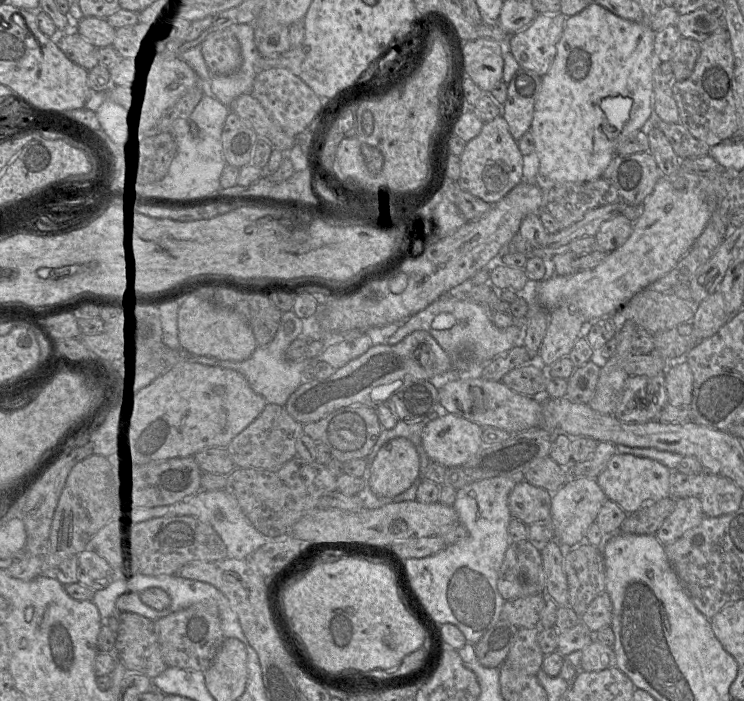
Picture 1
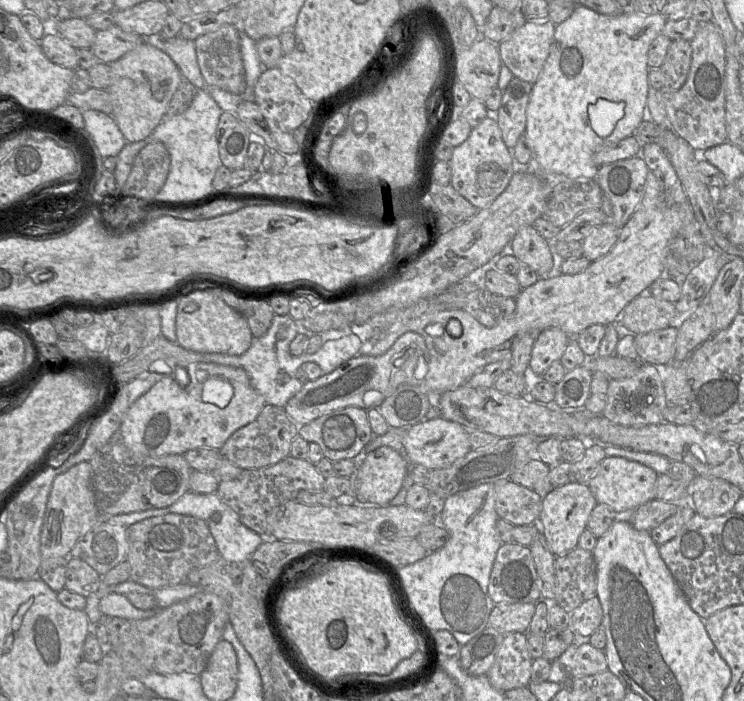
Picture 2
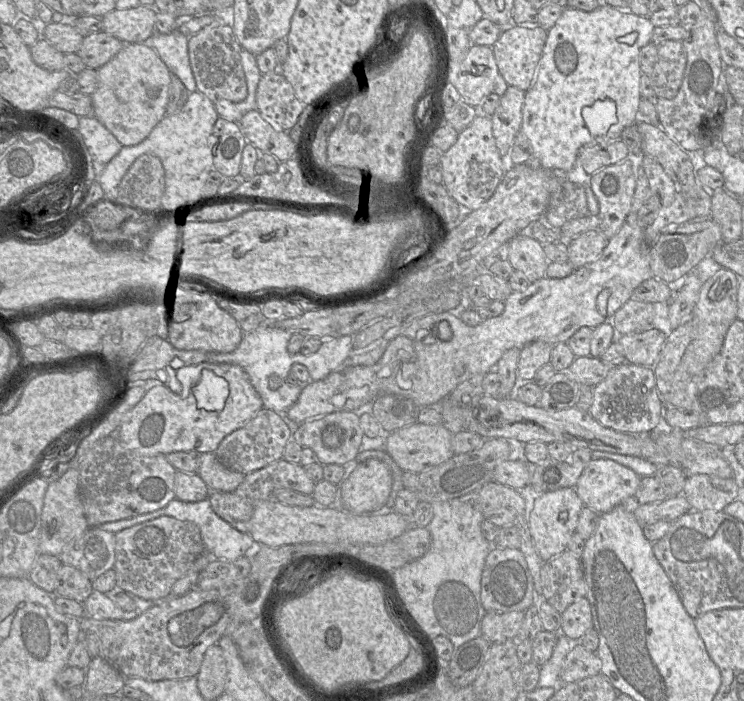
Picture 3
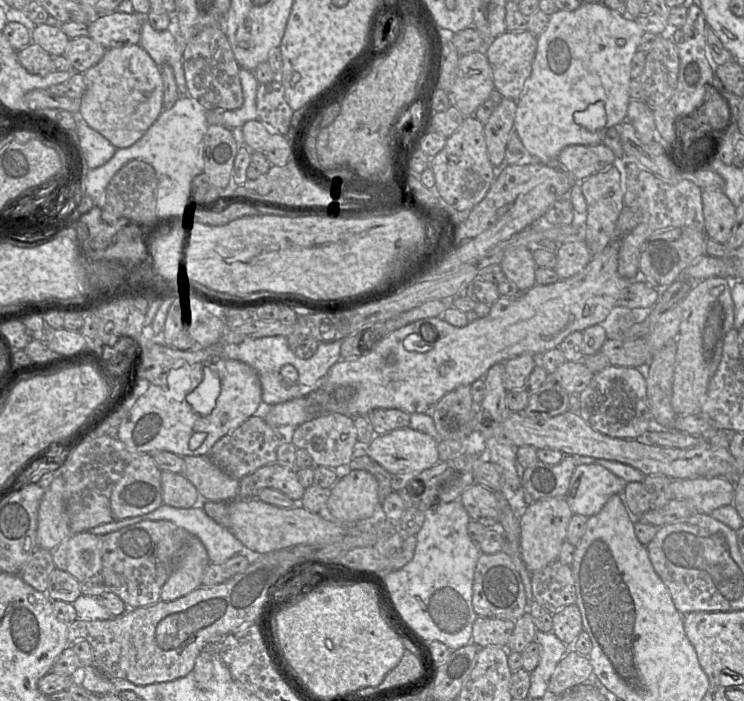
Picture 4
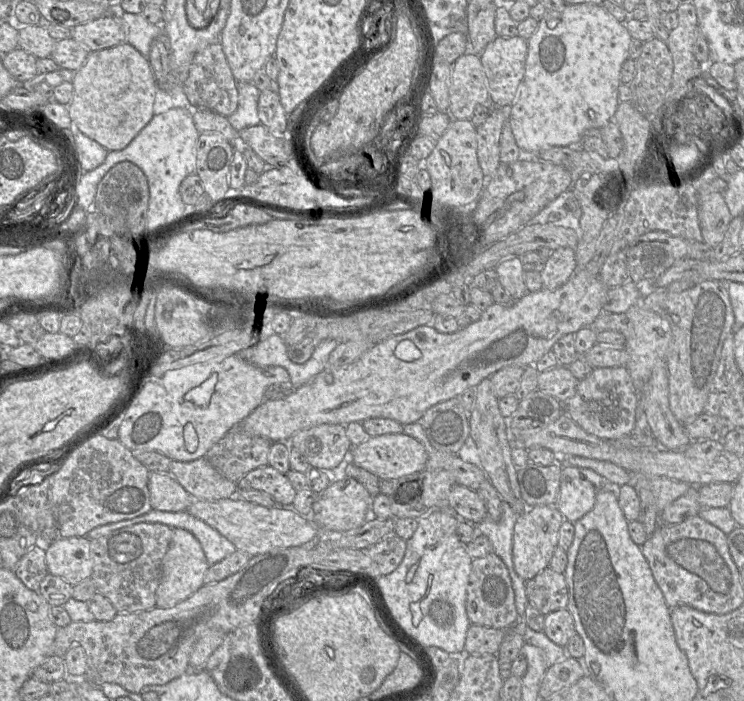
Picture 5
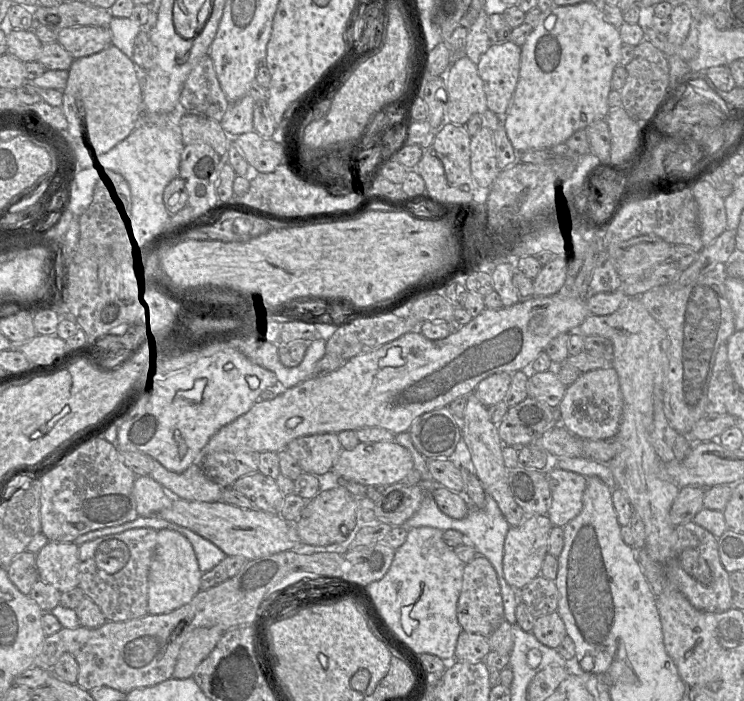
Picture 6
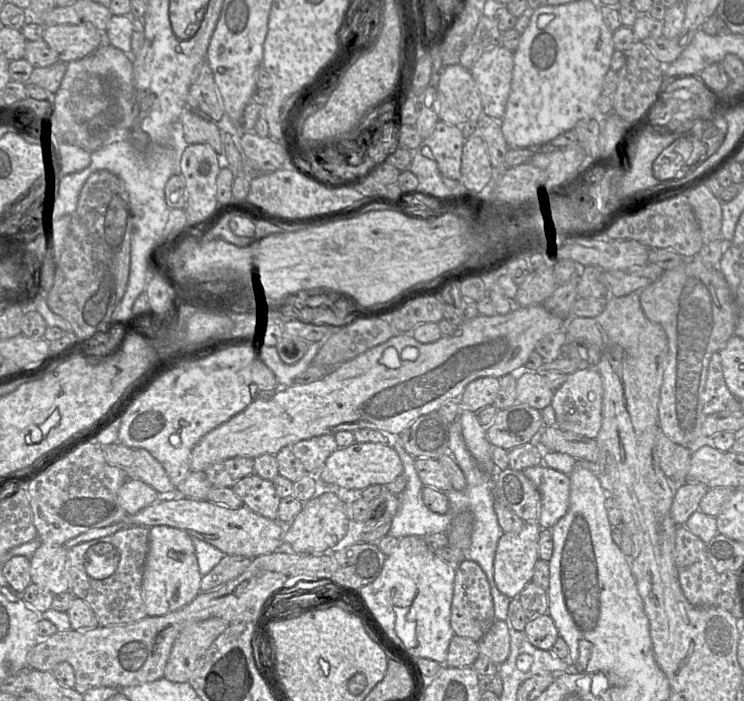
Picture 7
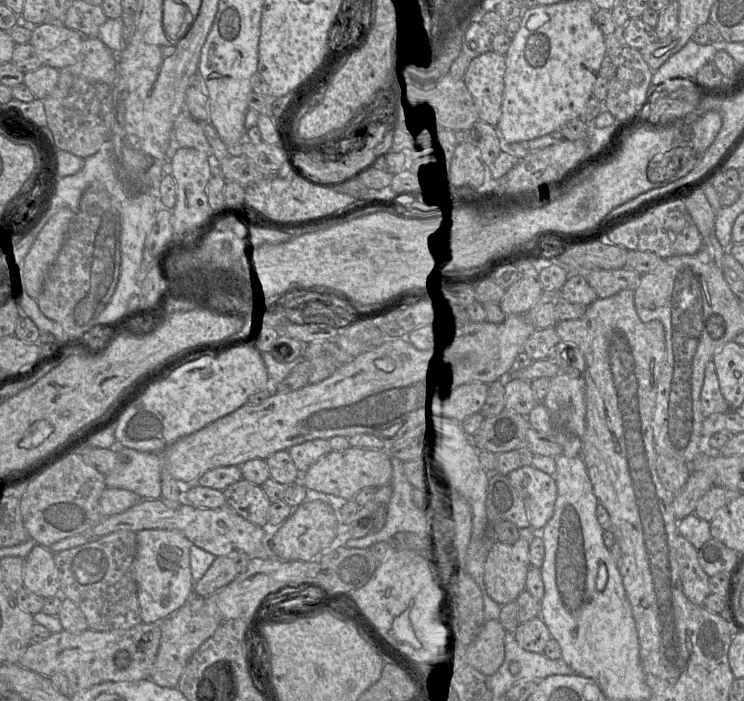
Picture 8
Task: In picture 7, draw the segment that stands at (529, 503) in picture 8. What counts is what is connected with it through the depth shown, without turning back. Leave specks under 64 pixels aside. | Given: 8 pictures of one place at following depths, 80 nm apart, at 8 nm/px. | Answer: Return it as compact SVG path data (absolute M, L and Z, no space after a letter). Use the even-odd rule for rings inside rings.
M543 464L523 470L523 474L541 494L541 509L537 520L541 529L552 528L568 511L570 497L569 474Z

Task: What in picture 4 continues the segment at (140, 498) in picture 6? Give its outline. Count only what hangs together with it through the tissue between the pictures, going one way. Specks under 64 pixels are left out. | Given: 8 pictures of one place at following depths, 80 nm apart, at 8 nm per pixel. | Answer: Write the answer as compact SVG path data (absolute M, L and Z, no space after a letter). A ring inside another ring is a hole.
M162 471L163 504L176 508L191 508L202 502L195 486L183 475Z

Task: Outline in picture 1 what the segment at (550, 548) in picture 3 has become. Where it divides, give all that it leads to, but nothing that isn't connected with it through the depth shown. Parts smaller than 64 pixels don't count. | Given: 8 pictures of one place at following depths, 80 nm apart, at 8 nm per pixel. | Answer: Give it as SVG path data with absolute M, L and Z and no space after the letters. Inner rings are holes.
M579 478L567 482L552 494L550 522L554 529L554 540L564 548L585 543L588 528L594 523L607 497L596 479Z

